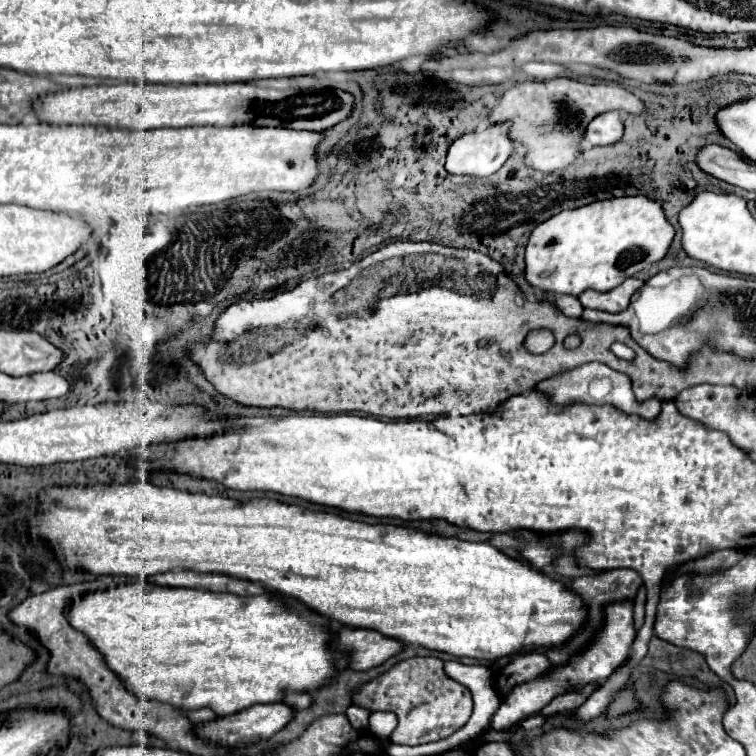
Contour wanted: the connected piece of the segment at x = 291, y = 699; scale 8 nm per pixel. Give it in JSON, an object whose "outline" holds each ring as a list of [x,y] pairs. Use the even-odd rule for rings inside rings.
{"outline":[[[287,692],[283,698],[283,704],[287,704],[291,710],[303,710],[311,706],[311,695],[307,692]]]}

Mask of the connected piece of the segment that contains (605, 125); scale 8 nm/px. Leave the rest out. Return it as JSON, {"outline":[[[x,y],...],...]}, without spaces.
{"outline":[[[603,112],[595,116],[583,132],[583,140],[595,146],[615,144],[623,136],[623,116],[619,112]]]}

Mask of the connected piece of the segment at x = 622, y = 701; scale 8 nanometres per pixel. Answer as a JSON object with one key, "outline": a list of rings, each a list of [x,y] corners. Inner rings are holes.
{"outline":[[[623,692],[623,694],[619,694],[619,696],[615,698],[615,702],[611,704],[609,716],[623,716],[623,714],[627,714],[627,712],[633,712],[633,710],[635,710],[633,704],[635,704],[633,694],[631,694],[631,692]]]}

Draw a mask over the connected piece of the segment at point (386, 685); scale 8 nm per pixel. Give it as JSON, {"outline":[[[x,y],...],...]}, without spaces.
{"outline":[[[433,656],[409,658],[395,664],[391,670],[387,670],[379,678],[365,684],[359,692],[355,692],[353,702],[363,708],[395,712],[399,724],[389,740],[393,744],[405,744],[405,746],[417,746],[433,742],[437,738],[451,736],[453,730],[459,730],[461,726],[467,724],[473,710],[469,688],[451,680],[443,670],[443,660]]]}

